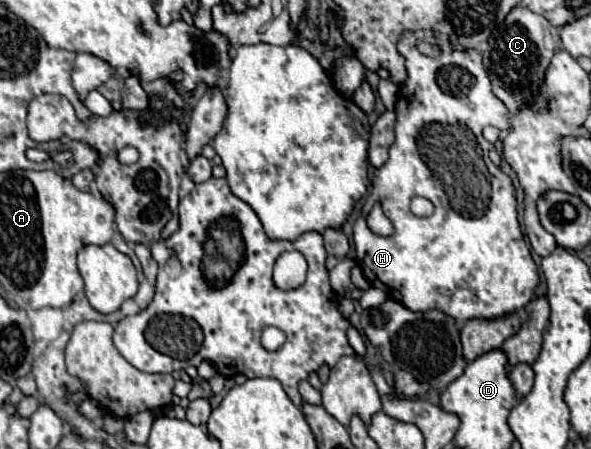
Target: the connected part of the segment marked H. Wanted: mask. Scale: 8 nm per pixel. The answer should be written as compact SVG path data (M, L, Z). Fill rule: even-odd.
M431 31L403 33L399 41L399 53L405 57L409 79L401 83L401 91L399 91L399 101L397 101L399 107L395 107L397 111L395 143L389 149L389 159L383 167L375 169L369 199L361 211L361 217L355 221L353 227L357 265L361 267L371 287L381 287L389 295L389 299L399 301L411 311L417 313L441 311L447 313L457 325L463 325L469 319L491 321L499 317L509 317L517 309L523 309L535 297L539 275L537 275L537 265L531 259L531 251L525 245L523 233L519 229L517 199L515 199L513 185L509 177L503 175L491 163L487 153L493 149L493 145L481 137L481 129L487 125L493 125L497 129L511 129L507 107L503 105L503 101L499 101L493 95L491 79L483 69L479 53L473 51L469 55L463 55L459 51L451 51L451 47ZM417 41L437 45L439 53L425 55L417 51L415 49ZM439 77L443 77L443 83L447 83L449 89L447 87L443 89L439 85ZM415 195L425 197L435 205L431 217L417 217L411 213L409 203ZM379 199L381 199L383 213L387 215L387 219L391 219L395 227L393 235L389 237L377 235L367 227L367 217L375 201ZM439 287L451 289L453 297L439 297L437 295Z

